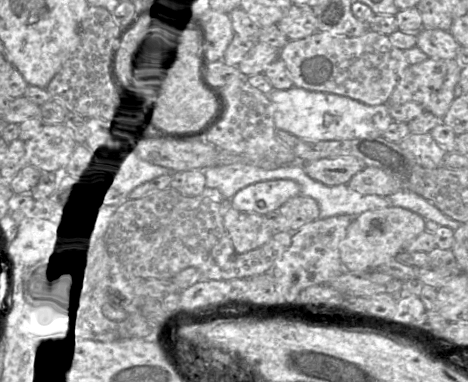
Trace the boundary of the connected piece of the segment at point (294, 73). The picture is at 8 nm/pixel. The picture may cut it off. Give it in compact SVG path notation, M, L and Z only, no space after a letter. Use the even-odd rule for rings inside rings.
M373 30L359 37L342 37L317 31L302 39L289 40L279 51L279 59L285 64L294 86L350 97L366 105L388 104L392 92L410 65L404 50L393 46L389 36Z

